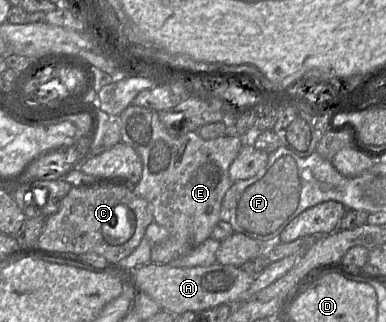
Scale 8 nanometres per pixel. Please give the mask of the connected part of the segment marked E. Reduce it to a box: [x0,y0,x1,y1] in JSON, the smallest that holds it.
[119,104,246,263]

